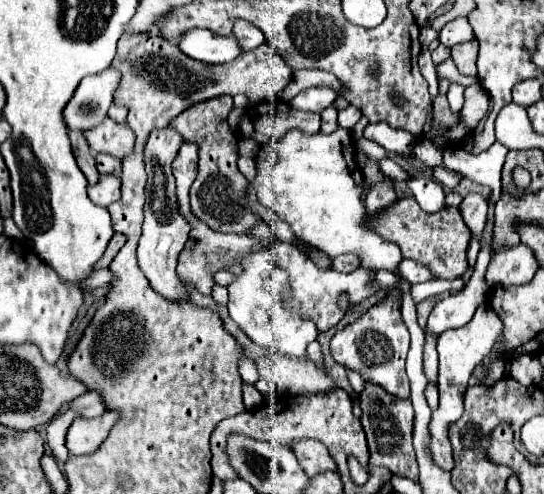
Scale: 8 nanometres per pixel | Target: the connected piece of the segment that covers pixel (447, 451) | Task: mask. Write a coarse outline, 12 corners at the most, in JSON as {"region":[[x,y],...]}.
{"region":[[484,303],[468,325],[438,339],[440,405],[428,453],[454,467],[448,427],[462,417],[470,371],[490,353],[502,321]]}

